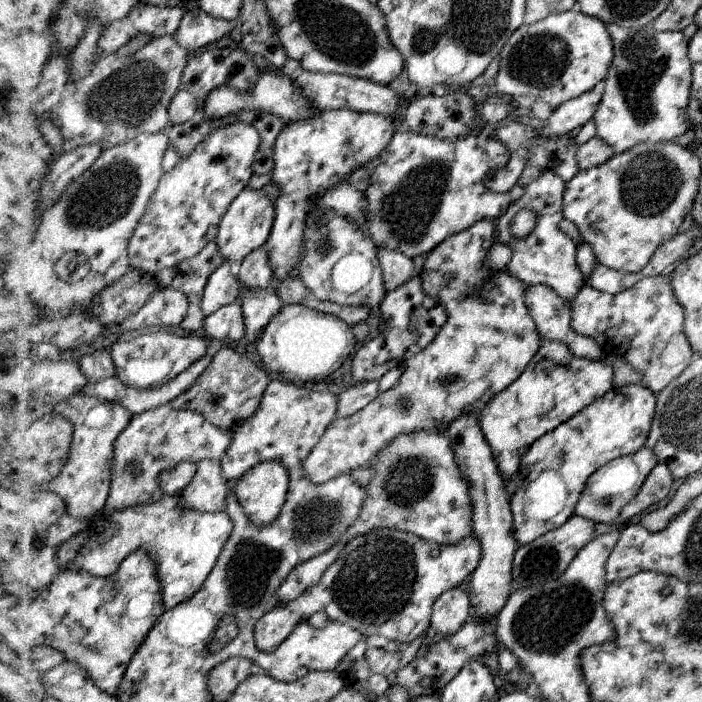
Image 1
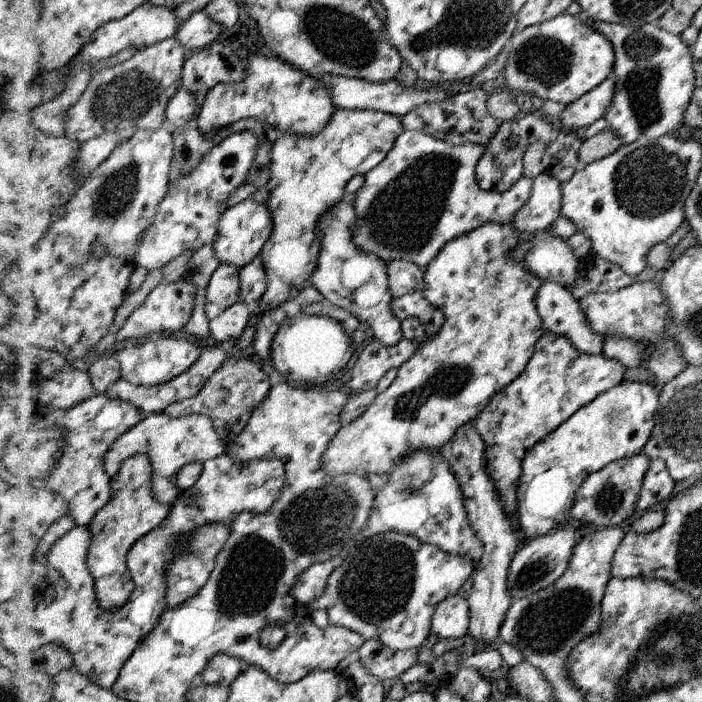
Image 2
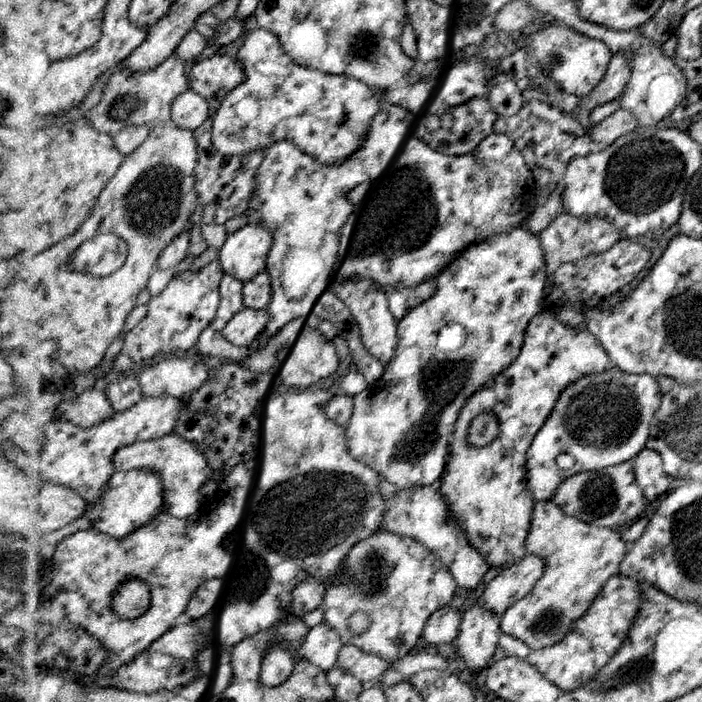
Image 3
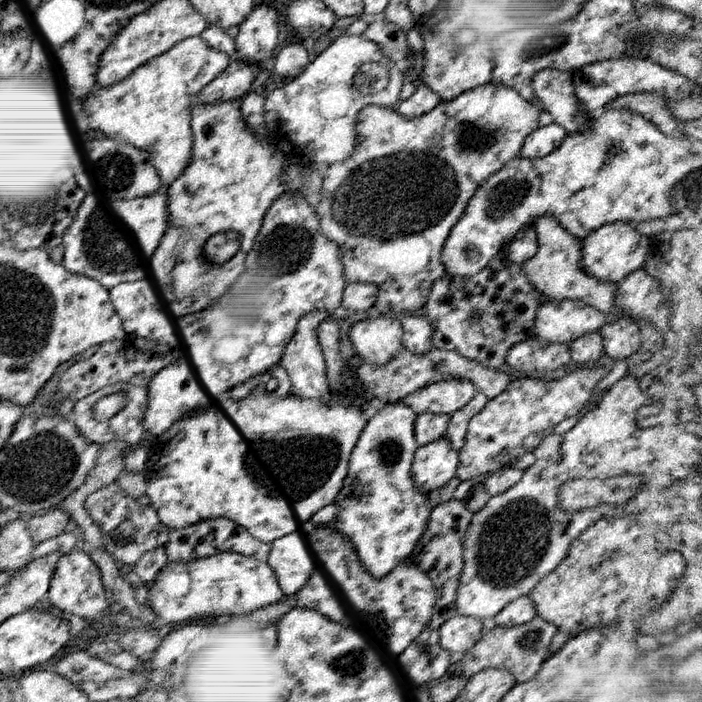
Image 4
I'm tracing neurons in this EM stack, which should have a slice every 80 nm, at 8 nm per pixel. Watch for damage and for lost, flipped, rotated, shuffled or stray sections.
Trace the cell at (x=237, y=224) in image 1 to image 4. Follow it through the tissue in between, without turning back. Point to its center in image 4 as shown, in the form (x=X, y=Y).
(x=432, y=463)

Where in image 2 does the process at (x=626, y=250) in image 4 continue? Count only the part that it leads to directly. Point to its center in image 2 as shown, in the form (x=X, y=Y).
(x=133, y=512)

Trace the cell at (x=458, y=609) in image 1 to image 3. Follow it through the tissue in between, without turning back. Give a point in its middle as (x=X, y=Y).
(x=444, y=627)

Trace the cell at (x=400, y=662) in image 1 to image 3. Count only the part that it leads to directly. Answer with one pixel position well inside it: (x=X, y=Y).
(x=363, y=667)

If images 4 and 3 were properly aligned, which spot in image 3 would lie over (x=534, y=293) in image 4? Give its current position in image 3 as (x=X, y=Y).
(x=188, y=448)

